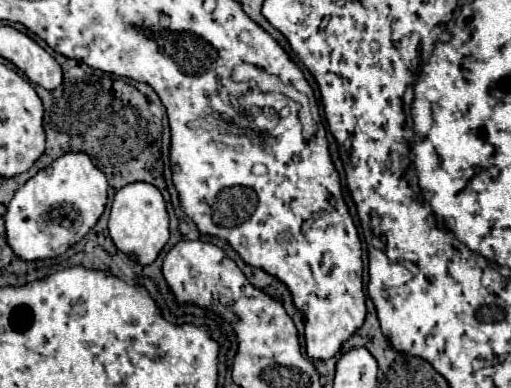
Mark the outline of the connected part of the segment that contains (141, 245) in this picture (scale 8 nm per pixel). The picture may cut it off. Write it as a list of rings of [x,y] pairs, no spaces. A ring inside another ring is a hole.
[[[130,183],[130,185],[122,187],[114,195],[114,201],[112,201],[108,231],[110,231],[110,237],[112,237],[114,245],[118,247],[118,251],[122,251],[124,255],[130,255],[140,265],[154,263],[170,239],[166,203],[164,203],[164,197],[160,195],[160,191],[150,183]]]

